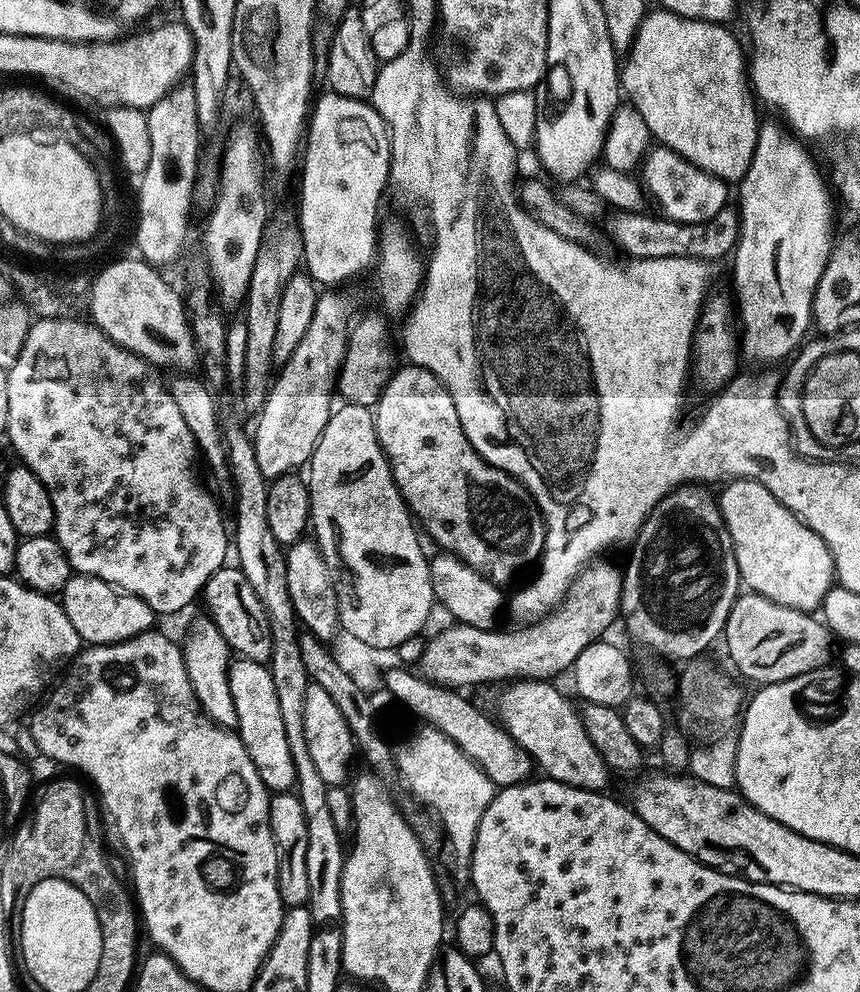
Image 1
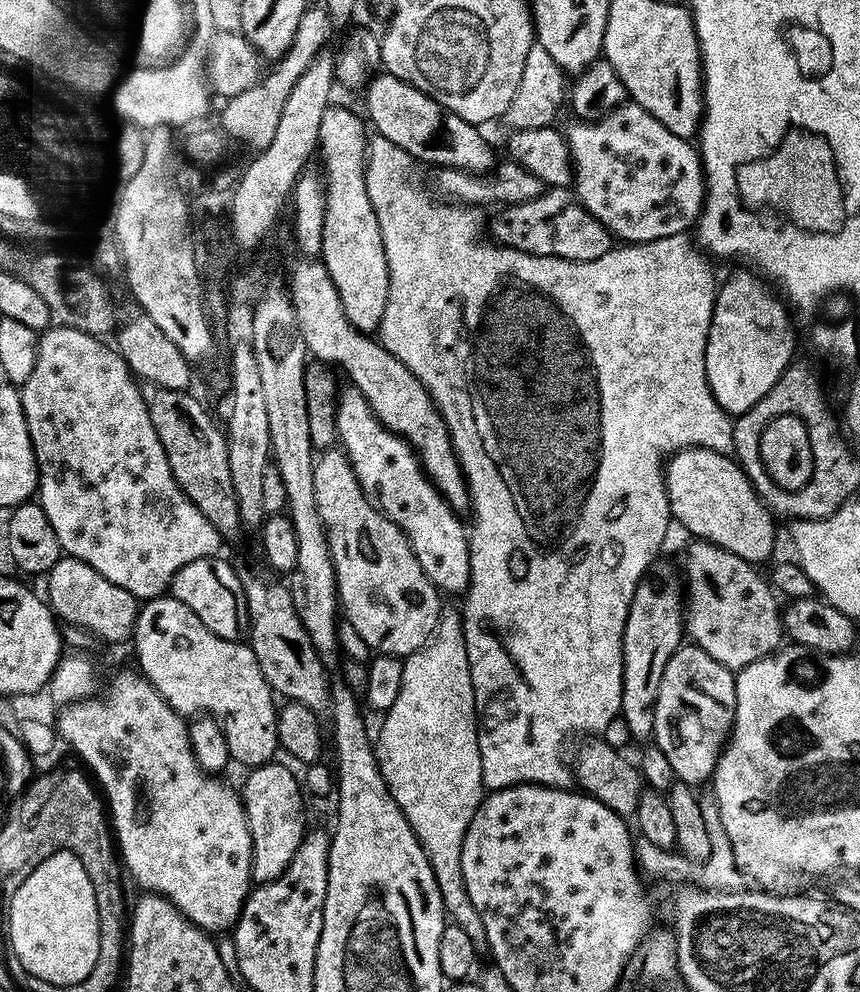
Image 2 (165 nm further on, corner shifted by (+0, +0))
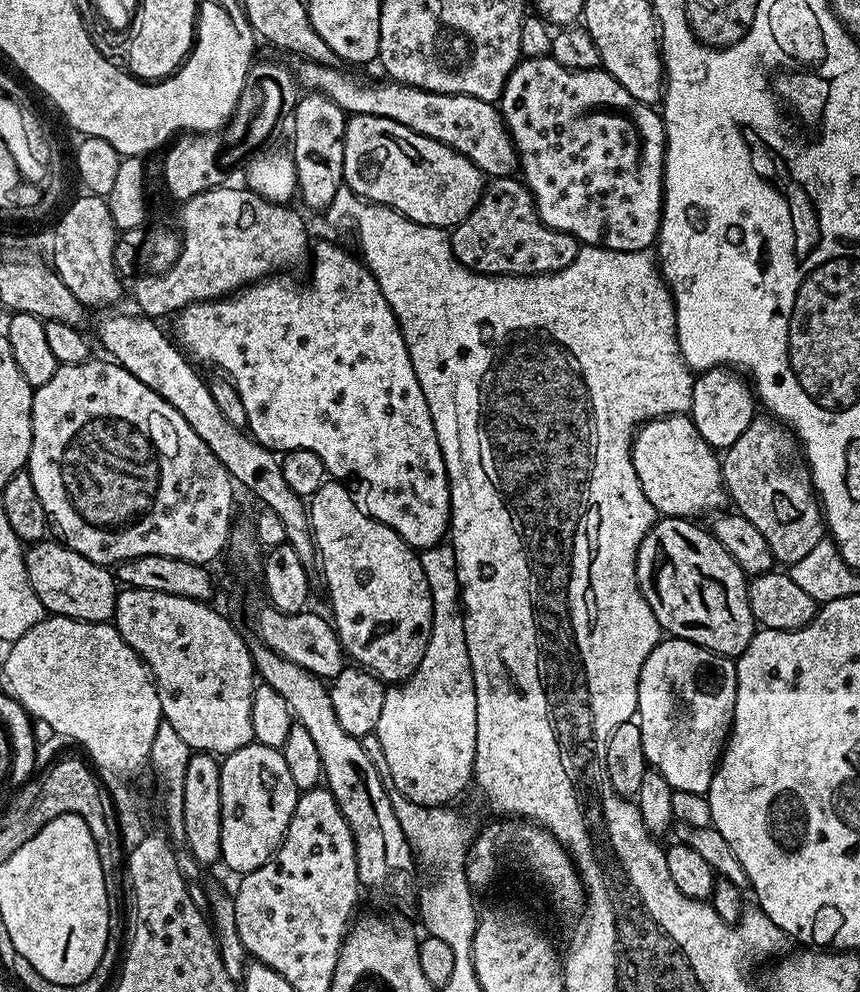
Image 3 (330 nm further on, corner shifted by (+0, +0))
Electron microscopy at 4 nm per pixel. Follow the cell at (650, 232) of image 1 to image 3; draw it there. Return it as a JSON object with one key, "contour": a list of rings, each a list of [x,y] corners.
{"contour":[[[511,176],[487,181],[485,190],[480,195],[480,203],[461,224],[451,229],[450,239],[452,255],[457,262],[483,276],[545,276],[548,272],[561,272],[570,266],[570,262],[574,262],[574,258],[578,258],[582,247],[580,241],[570,234],[546,226],[536,214],[532,193],[524,185],[523,179]]]}

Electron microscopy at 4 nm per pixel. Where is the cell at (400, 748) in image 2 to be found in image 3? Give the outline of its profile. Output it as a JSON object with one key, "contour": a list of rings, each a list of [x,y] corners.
{"contour":[[[441,542],[433,548],[423,549],[419,553],[422,574],[426,574],[426,582],[430,586],[432,599],[432,625],[430,638],[426,646],[426,654],[422,654],[422,662],[407,680],[389,687],[384,693],[382,714],[378,718],[375,734],[386,754],[390,775],[394,778],[394,786],[406,794],[410,802],[418,802],[425,806],[448,806],[455,796],[464,792],[467,784],[474,780],[476,766],[476,691],[470,666],[470,650],[466,650],[466,626],[464,625],[464,606],[460,599],[460,583],[458,582],[458,566],[454,558],[451,543]]]}

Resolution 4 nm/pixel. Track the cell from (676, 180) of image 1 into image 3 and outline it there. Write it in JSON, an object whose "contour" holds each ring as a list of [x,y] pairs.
{"contour":[[[551,54],[521,59],[506,78],[504,89],[500,91],[498,107],[519,155],[519,175],[532,193],[537,216],[546,226],[570,234],[584,246],[599,246],[619,252],[643,252],[655,245],[660,232],[660,215],[664,209],[664,121],[655,107],[638,102],[608,72],[600,68],[577,70],[558,66]]]}

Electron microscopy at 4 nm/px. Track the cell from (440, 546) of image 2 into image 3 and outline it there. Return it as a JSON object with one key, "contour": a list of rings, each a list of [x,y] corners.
{"contour":[[[324,240],[320,245],[313,247],[310,252],[312,254],[312,277],[308,280],[308,285],[295,284],[288,274],[273,274],[263,280],[256,281],[255,284],[250,284],[246,288],[241,288],[235,294],[225,296],[218,300],[201,300],[194,304],[188,304],[179,312],[175,313],[174,321],[176,320],[176,332],[174,331],[175,339],[178,341],[179,347],[193,361],[204,364],[217,364],[221,368],[223,375],[232,381],[232,385],[238,390],[238,398],[242,398],[242,406],[246,406],[246,418],[248,419],[247,431],[250,433],[253,440],[259,442],[263,448],[271,448],[277,454],[295,454],[298,451],[313,451],[318,454],[324,463],[327,475],[336,482],[347,482],[350,485],[351,491],[354,493],[359,505],[372,517],[373,520],[382,522],[386,526],[394,529],[409,544],[414,550],[423,550],[433,548],[434,545],[441,543],[449,535],[450,521],[452,519],[452,499],[450,498],[450,490],[448,489],[448,475],[446,474],[446,462],[442,458],[442,450],[438,446],[438,434],[434,430],[434,422],[430,414],[430,406],[426,402],[426,394],[422,394],[422,386],[418,386],[418,374],[414,374],[414,366],[410,362],[410,354],[408,347],[404,341],[404,336],[400,332],[400,324],[396,321],[394,310],[390,310],[390,306],[386,302],[386,298],[380,289],[380,282],[373,278],[372,273],[364,267],[359,259],[354,260],[344,249],[339,248],[336,244],[331,244],[330,241]]]}

